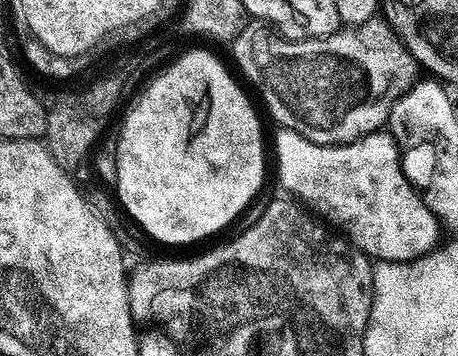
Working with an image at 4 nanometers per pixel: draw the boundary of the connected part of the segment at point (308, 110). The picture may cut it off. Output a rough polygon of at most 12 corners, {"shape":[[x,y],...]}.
{"shape":[[387,18],[283,39],[245,22],[239,74],[276,125],[334,147],[417,82]]}

